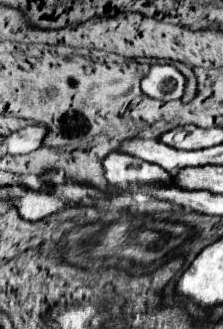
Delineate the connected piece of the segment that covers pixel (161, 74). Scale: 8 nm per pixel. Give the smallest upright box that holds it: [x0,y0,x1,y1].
[141,64,185,100]

